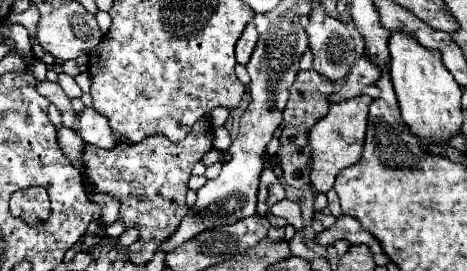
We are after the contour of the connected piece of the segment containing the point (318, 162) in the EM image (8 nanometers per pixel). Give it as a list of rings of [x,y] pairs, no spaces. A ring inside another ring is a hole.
[[[358,95],[358,97],[342,101],[342,103],[330,103],[328,113],[308,131],[308,147],[312,149],[310,185],[316,191],[328,193],[334,185],[338,171],[350,167],[362,155],[364,131],[366,131],[366,123],[368,123],[368,107],[372,101],[374,99],[368,95]]]

